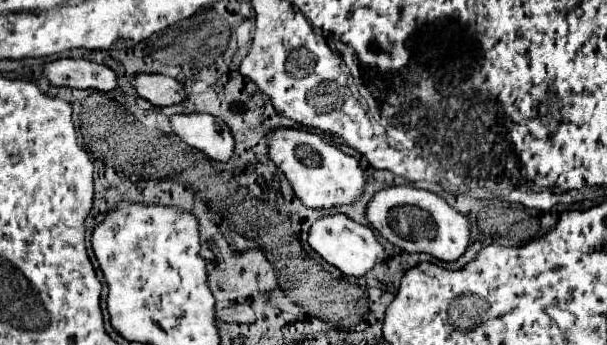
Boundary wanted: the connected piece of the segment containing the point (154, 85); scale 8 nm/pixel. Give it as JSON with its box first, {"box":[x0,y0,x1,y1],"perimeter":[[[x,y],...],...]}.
{"box":[134,74,184,106],"perimeter":[[[136,74],[134,88],[140,98],[152,102],[154,106],[172,106],[184,100],[182,84],[160,74]]]}

